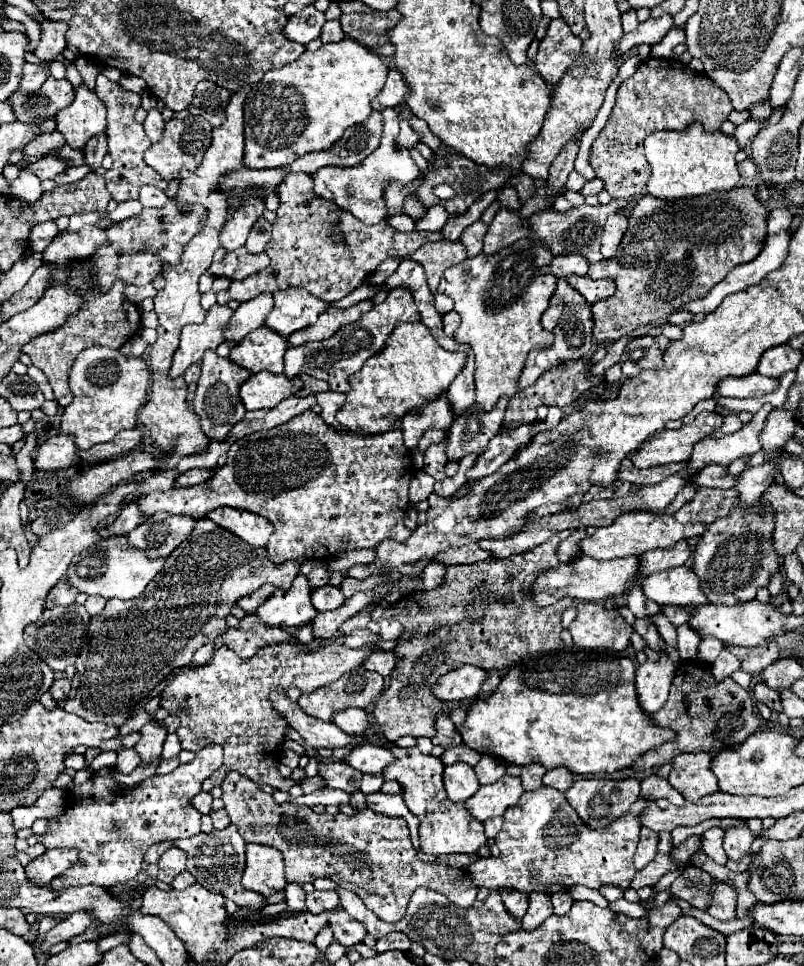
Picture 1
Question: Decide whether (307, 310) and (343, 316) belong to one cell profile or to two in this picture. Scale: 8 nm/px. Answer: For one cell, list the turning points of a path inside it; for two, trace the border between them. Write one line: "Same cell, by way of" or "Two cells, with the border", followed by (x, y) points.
Two cells, with the border (288, 338), (294, 332), (314, 325), (314, 322), (317, 322), (321, 313), (324, 313), (325, 309), (330, 307)

